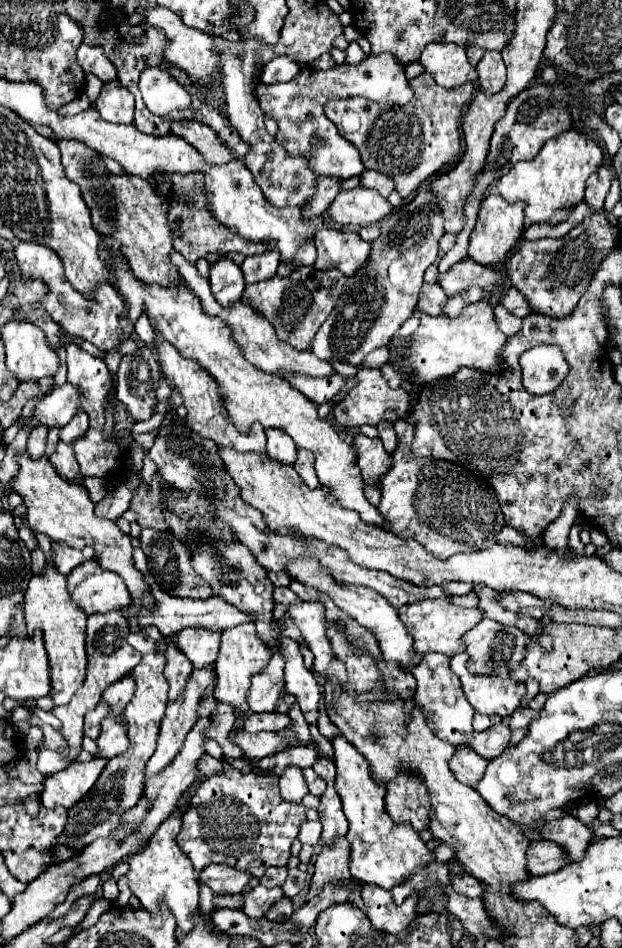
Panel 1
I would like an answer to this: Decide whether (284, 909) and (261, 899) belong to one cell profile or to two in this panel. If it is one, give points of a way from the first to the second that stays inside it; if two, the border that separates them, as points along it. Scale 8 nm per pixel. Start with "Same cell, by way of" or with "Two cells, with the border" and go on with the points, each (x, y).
Two cells, with the border (265, 917), (265, 914), (269, 911), (269, 908), (271, 908), (271, 906), (278, 899), (281, 899), (284, 896)

